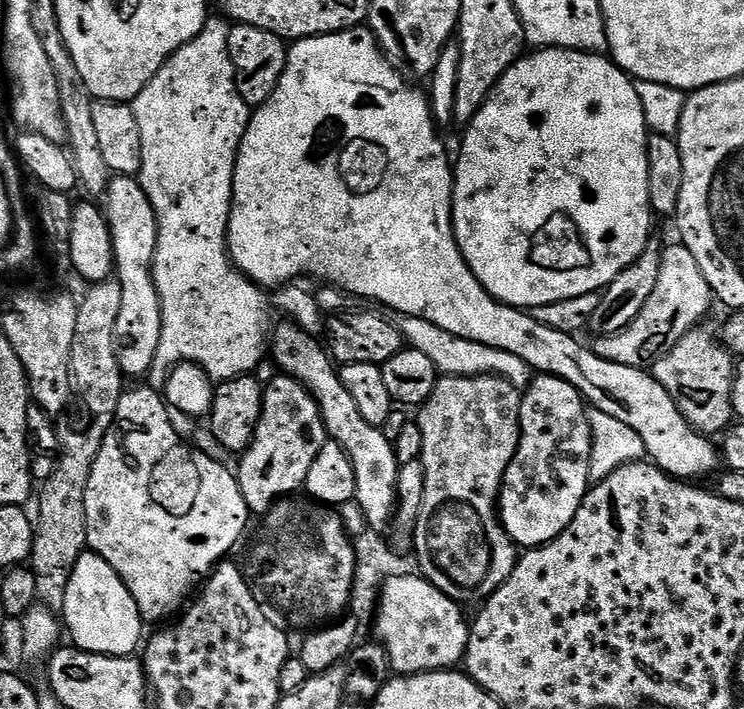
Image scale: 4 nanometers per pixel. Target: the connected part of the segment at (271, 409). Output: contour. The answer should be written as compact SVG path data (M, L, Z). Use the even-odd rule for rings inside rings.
M276 374L272 381L267 381L260 425L251 446L239 457L240 472L238 468L235 473L249 513L269 512L277 500L299 493L296 491L304 488L310 466L314 458L318 458L325 442L324 419L308 389L294 377L283 374Z

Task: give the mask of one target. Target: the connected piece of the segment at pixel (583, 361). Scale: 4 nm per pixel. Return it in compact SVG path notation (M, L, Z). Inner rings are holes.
M368 26L348 28L345 32L331 32L325 36L307 36L305 40L297 40L289 47L286 70L282 74L274 94L265 104L259 105L251 113L248 129L240 143L240 153L236 159L234 186L232 187L232 213L228 223L228 255L232 257L233 264L265 290L276 290L281 286L291 285L293 282L299 281L296 280L299 276L304 276L309 272L310 275L317 276L320 282L335 285L336 288L343 289L346 293L362 296L376 304L385 304L386 307L393 308L393 313L425 319L426 322L433 323L434 326L448 331L450 335L460 336L470 342L484 343L488 347L516 354L537 373L548 373L570 382L570 386L577 388L581 396L595 411L610 414L610 418L618 418L618 422L626 422L626 426L633 428L638 434L638 438L642 438L645 453L650 457L651 463L658 464L660 469L668 473L669 476L674 476L677 480L692 482L697 479L695 476L710 475L715 470L716 463L719 465L722 460L717 445L715 448L708 441L711 439L705 433L696 431L695 426L680 413L675 396L671 396L656 381L651 371L631 368L625 364L610 362L606 358L602 358L589 345L587 348L586 345L579 344L576 341L579 339L573 333L550 330L550 326L542 326L542 322L538 322L527 311L511 308L509 304L494 299L484 289L482 282L478 282L478 278L472 273L470 266L464 260L464 255L460 252L456 241L456 231L452 226L454 164L450 156L448 160L448 152L444 149L439 134L436 133L438 121L434 115L433 105L426 92L426 97L424 97L422 89L411 88L404 81L405 73L403 71L400 71L401 73L396 71L400 70L385 55L376 38L376 33Z

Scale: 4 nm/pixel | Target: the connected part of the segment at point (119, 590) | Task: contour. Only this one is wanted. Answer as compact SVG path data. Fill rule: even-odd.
M91 550L81 554L74 566L74 574L70 574L70 586L66 586L62 609L62 624L67 635L68 632L72 635L71 643L75 647L103 656L133 655L146 636L146 622L140 616L130 590L126 590L117 572Z

